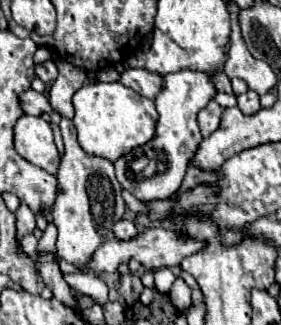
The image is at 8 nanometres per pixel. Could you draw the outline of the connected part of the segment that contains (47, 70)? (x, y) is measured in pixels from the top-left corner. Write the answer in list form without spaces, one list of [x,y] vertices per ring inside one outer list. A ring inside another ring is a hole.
[[[44,61],[40,65],[34,65],[34,73],[44,83],[52,83],[56,79],[56,75],[58,75],[58,69],[56,69],[56,65],[52,61]]]

